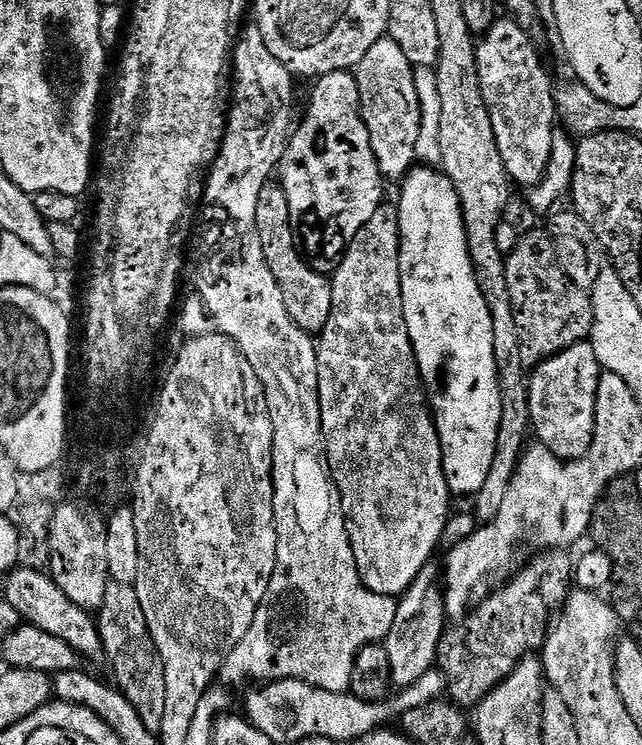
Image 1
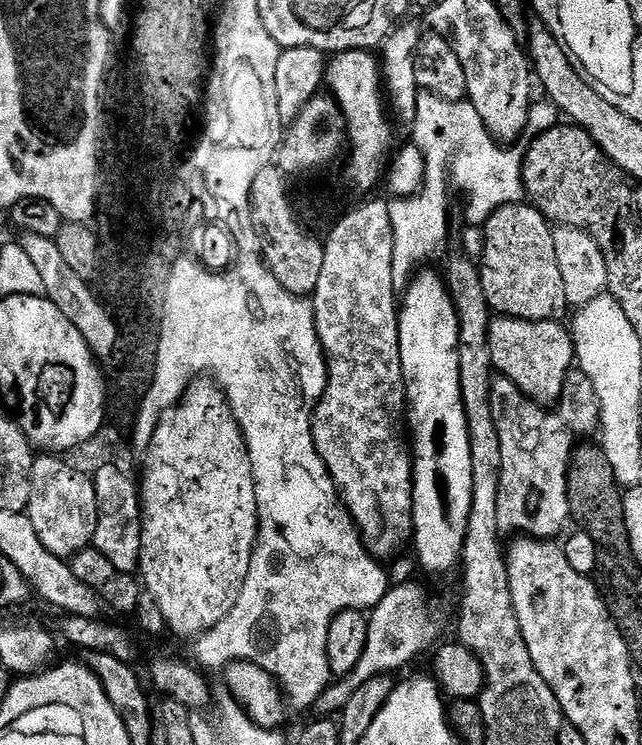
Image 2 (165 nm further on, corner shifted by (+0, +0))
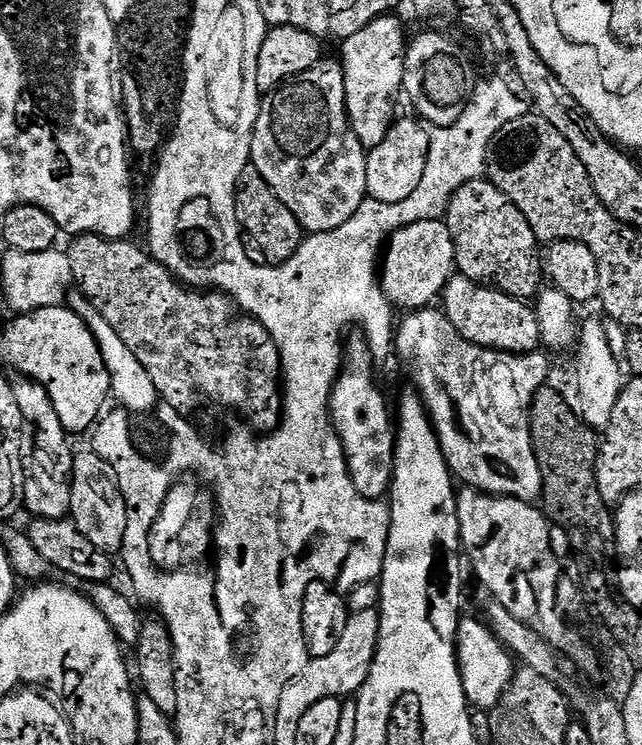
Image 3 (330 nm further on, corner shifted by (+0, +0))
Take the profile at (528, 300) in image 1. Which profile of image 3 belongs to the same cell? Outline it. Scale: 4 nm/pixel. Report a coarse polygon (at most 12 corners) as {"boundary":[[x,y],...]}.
{"boundary":[[491,180],[446,213],[459,275],[525,302],[546,280],[522,210]]}

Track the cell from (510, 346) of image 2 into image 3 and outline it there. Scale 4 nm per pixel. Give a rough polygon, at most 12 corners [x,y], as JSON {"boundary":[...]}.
{"boundary":[[456,274],[442,311],[462,338],[535,352],[531,303]]}

